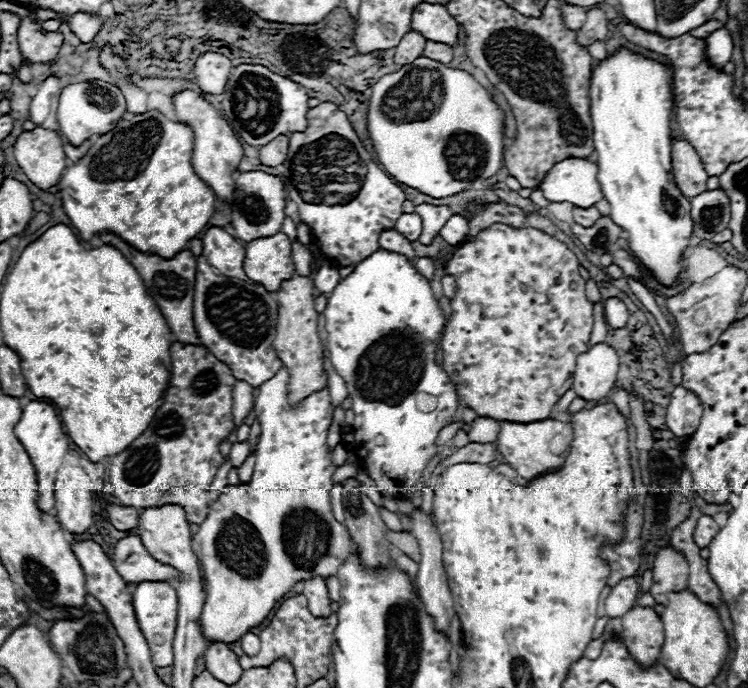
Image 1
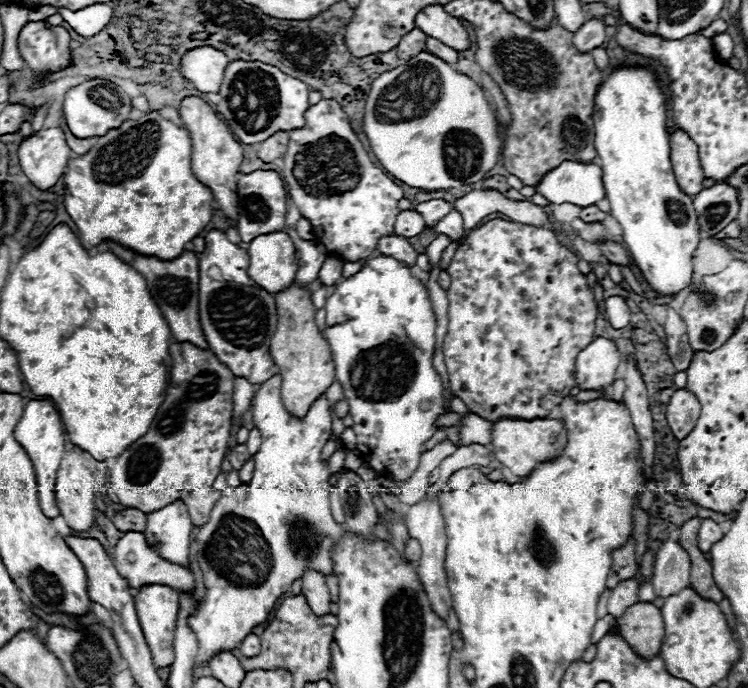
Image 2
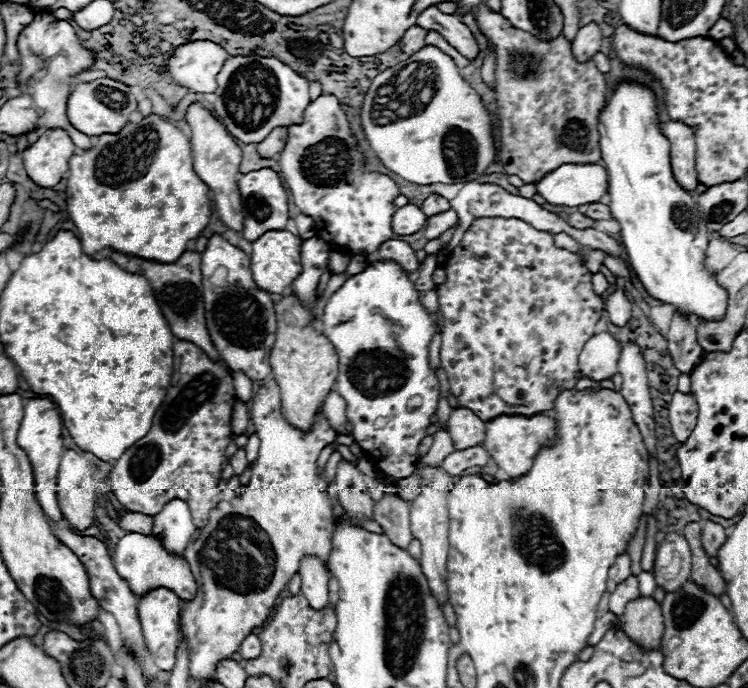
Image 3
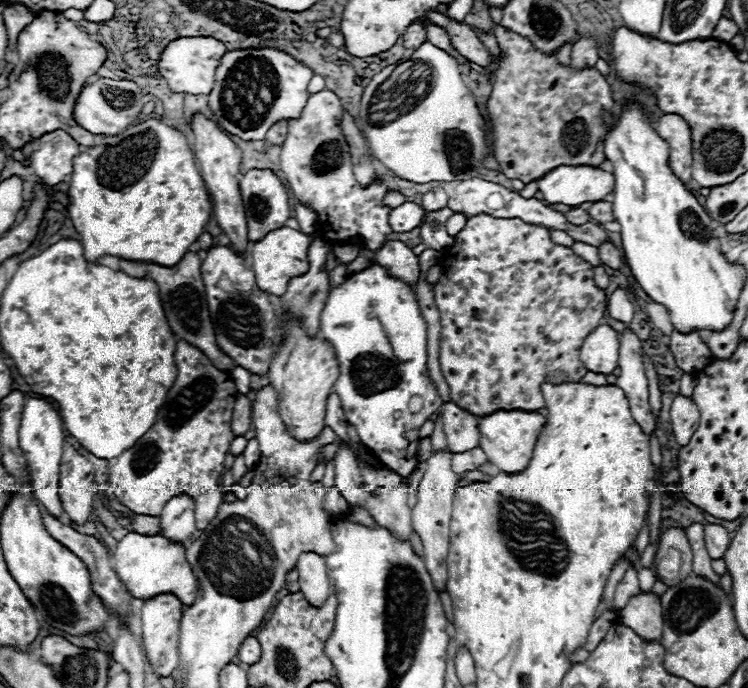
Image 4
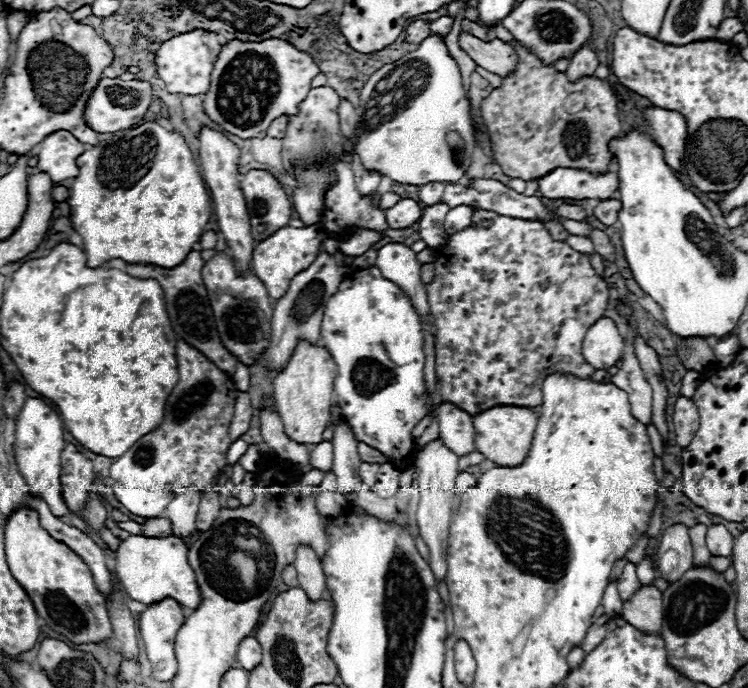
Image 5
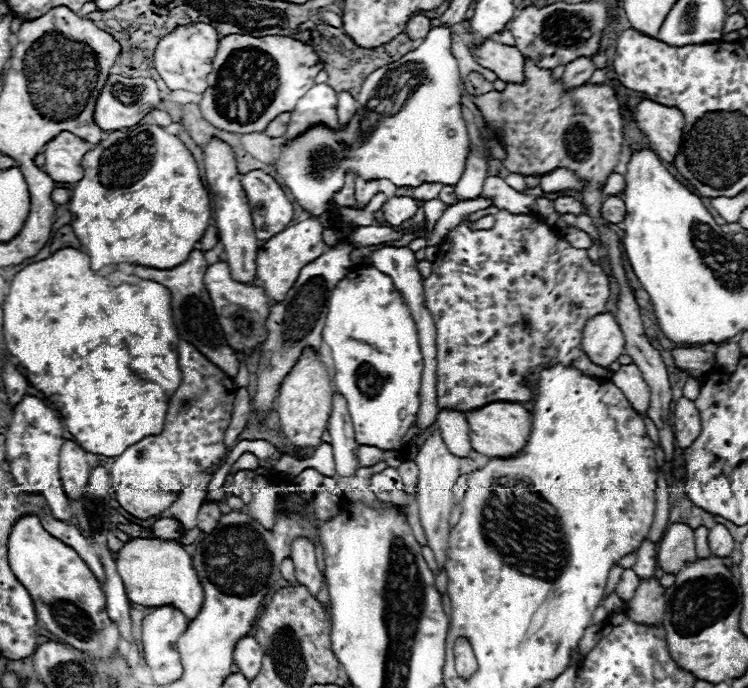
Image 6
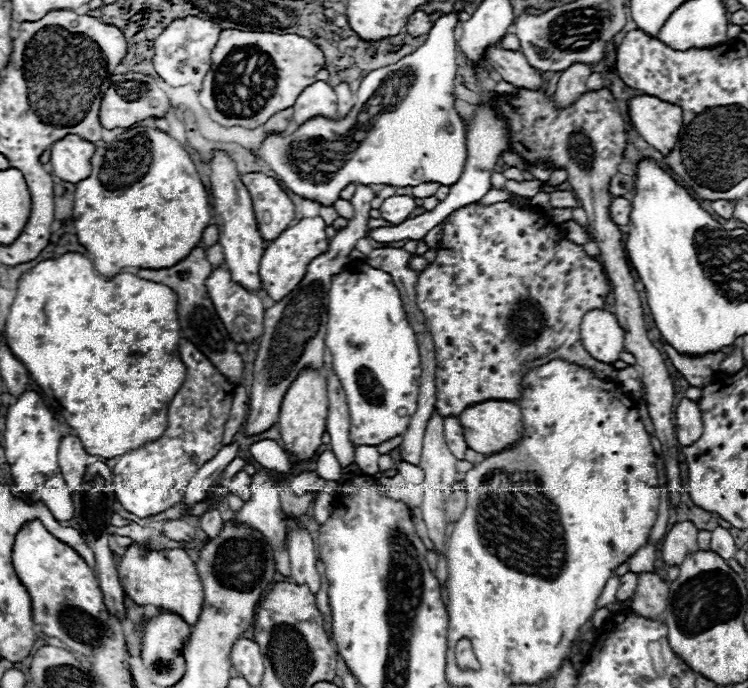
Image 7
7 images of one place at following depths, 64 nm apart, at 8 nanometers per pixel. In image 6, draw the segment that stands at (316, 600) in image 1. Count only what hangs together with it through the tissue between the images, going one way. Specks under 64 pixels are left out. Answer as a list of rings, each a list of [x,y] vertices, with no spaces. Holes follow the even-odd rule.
[[[300,536],[292,542],[292,554],[290,554],[292,562],[294,562],[294,574],[296,574],[296,582],[306,586],[308,592],[312,596],[318,594],[320,586],[322,586],[322,574],[316,566],[316,552],[314,552],[314,544]]]

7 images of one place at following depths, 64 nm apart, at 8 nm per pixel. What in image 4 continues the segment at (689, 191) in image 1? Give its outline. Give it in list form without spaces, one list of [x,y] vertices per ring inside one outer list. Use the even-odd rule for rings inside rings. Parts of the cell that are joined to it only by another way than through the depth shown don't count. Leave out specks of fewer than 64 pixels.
[[[662,114],[656,124],[654,130],[658,132],[660,138],[664,138],[670,146],[670,156],[668,156],[668,164],[672,168],[672,172],[686,184],[690,186],[692,182],[692,140],[690,140],[690,126],[688,122],[678,116],[678,114]]]

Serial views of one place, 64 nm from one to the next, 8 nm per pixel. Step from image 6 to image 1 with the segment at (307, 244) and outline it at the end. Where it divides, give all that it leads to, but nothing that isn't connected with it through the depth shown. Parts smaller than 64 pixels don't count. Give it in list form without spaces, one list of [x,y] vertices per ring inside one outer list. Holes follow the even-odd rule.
[[[278,232],[248,242],[244,270],[250,280],[260,282],[268,292],[276,292],[284,280],[294,276],[290,238]]]

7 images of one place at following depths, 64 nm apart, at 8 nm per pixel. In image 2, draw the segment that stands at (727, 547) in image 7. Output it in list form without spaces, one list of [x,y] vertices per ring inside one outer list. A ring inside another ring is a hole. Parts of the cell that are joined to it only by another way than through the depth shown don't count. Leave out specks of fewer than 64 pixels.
[[[706,518],[700,524],[700,532],[698,532],[698,546],[702,552],[710,552],[710,548],[724,536],[720,524],[716,524],[714,520]]]

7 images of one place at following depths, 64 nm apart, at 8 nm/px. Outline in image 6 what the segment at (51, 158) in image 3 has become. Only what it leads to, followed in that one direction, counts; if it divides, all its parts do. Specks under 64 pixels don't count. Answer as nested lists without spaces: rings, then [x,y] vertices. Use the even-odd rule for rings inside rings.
[[[62,132],[54,140],[50,140],[44,146],[44,172],[54,180],[54,182],[70,182],[76,184],[84,176],[82,168],[82,158],[88,150],[92,150],[90,142],[84,142],[82,138]]]

